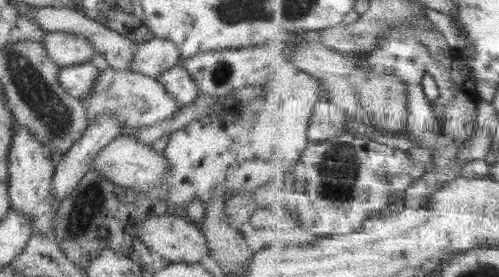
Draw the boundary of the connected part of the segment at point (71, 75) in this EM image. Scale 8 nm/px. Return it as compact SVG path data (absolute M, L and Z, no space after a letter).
M91 63L72 64L60 69L58 83L68 91L70 96L82 100L92 96L98 76L100 76L100 70Z

